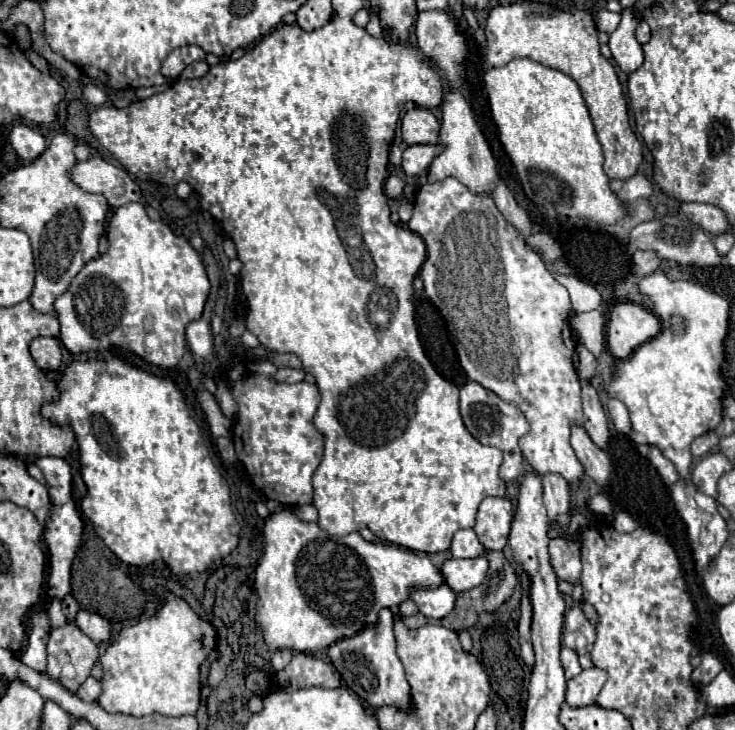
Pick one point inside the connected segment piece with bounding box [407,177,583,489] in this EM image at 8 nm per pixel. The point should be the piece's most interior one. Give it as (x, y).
(507, 314)

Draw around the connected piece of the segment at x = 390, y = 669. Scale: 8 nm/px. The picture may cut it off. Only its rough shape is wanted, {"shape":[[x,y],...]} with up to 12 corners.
{"shape":[[393,613],[337,641],[329,657],[373,709],[411,713]]}

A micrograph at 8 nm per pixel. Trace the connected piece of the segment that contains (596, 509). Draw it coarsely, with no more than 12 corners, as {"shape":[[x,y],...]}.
{"shape":[[593,495],[587,509],[599,517],[611,517],[613,505],[605,495]]}

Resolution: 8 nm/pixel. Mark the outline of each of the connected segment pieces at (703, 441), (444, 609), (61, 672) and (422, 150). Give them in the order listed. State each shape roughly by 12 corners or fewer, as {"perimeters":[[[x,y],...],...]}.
{"perimeters":[[[713,431],[693,441],[691,455],[705,457],[717,449],[719,437]],[[443,589],[415,591],[419,613],[443,619],[453,611],[457,595]],[[73,623],[53,629],[47,673],[71,693],[91,675],[97,645]],[[417,145],[403,151],[405,175],[421,175],[443,145]]]}

